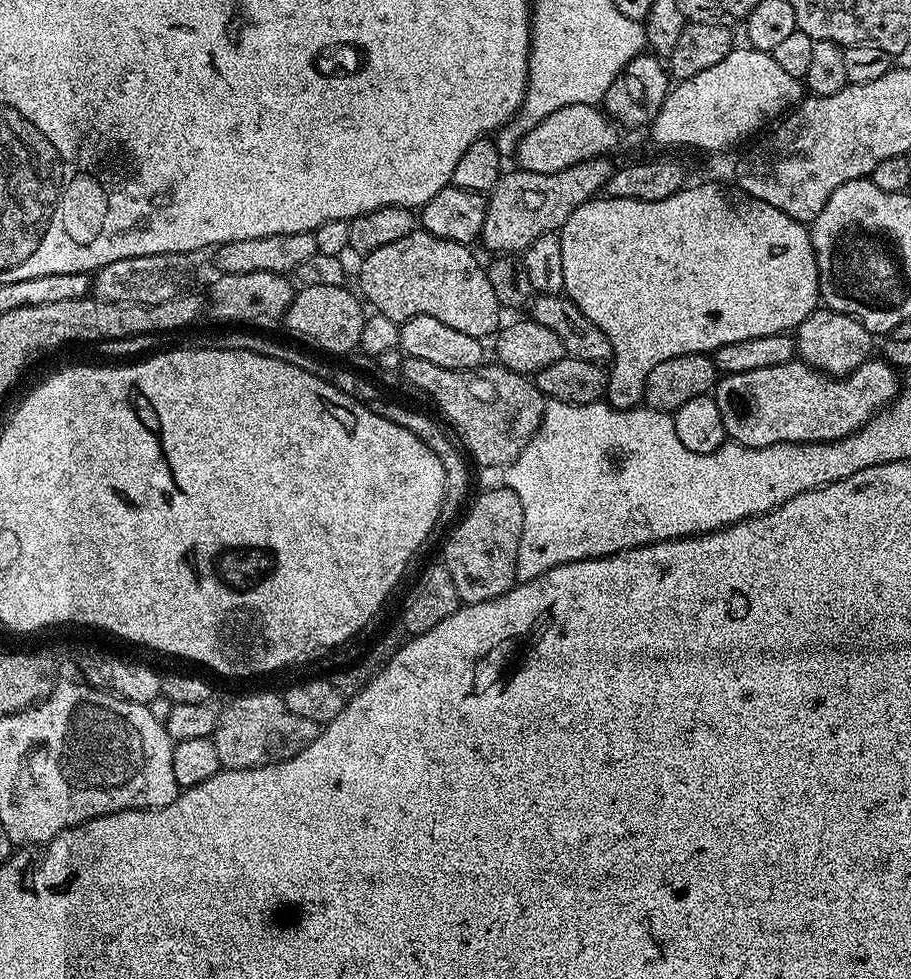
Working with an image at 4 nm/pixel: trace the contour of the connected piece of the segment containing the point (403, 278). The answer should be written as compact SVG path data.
M414 230L406 238L390 242L390 246L378 246L378 250L361 259L364 261L360 264L359 291L377 313L392 321L429 316L454 330L462 330L462 334L491 337L501 327L502 305L494 294L494 286L490 286L485 265L472 257L472 250L469 245Z

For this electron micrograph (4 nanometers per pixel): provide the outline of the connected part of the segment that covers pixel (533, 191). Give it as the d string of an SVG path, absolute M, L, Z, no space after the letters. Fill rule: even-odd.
M597 158L578 162L566 170L554 174L534 174L523 170L505 171L491 192L486 196L484 225L479 239L484 240L492 254L520 254L542 234L556 232L563 228L578 206L593 199L596 192L605 187L606 171L603 159Z

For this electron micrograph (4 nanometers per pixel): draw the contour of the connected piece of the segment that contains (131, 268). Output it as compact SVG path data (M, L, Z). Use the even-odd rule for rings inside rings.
M182 252L118 258L118 262L110 262L96 271L90 284L91 295L97 300L105 300L115 304L157 304L158 302L173 300L175 296L189 291L188 283L192 280L192 264L188 260L191 259Z

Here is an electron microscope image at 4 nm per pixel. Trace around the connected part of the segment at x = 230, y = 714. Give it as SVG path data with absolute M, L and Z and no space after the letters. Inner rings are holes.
M248 692L228 704L220 712L216 733L210 737L214 750L218 750L221 769L261 768L289 760L314 742L318 726L310 718L301 718L286 706L283 695L272 692Z

